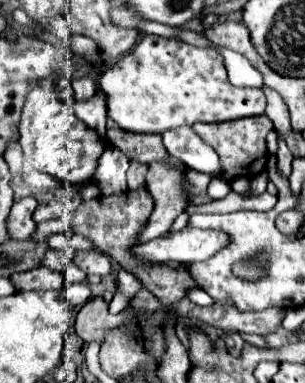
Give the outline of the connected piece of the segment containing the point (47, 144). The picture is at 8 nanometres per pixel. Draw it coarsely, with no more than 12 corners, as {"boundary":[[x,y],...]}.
{"boundary":[[34,85],[26,163],[68,183],[92,179],[102,141],[56,93]]}

